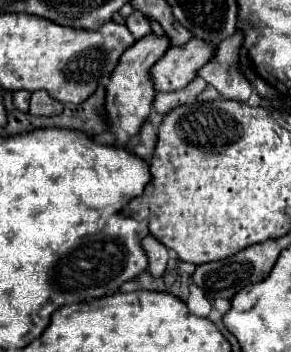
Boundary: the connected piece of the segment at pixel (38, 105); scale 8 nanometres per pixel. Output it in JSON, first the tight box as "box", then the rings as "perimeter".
{"box":[29,90,63,116],"perimeter":[[[45,90],[31,94],[29,114],[33,114],[33,116],[55,116],[55,114],[61,114],[61,112],[63,112],[63,104],[53,100]]]}

